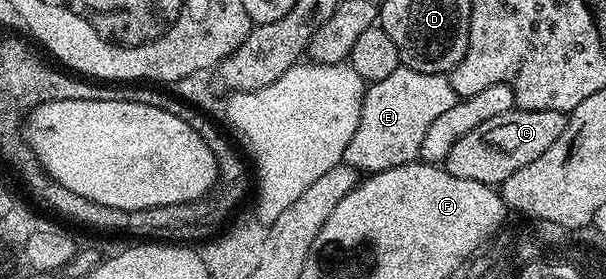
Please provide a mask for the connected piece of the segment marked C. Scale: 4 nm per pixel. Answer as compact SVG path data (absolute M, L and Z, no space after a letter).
M514 107L467 131L467 135L463 135L463 139L447 151L443 168L459 179L475 179L475 183L500 186L502 181L519 171L519 167L527 167L527 163L539 159L539 155L543 155L543 151L547 151L559 135L563 135L566 120L566 114L559 111L531 111Z

